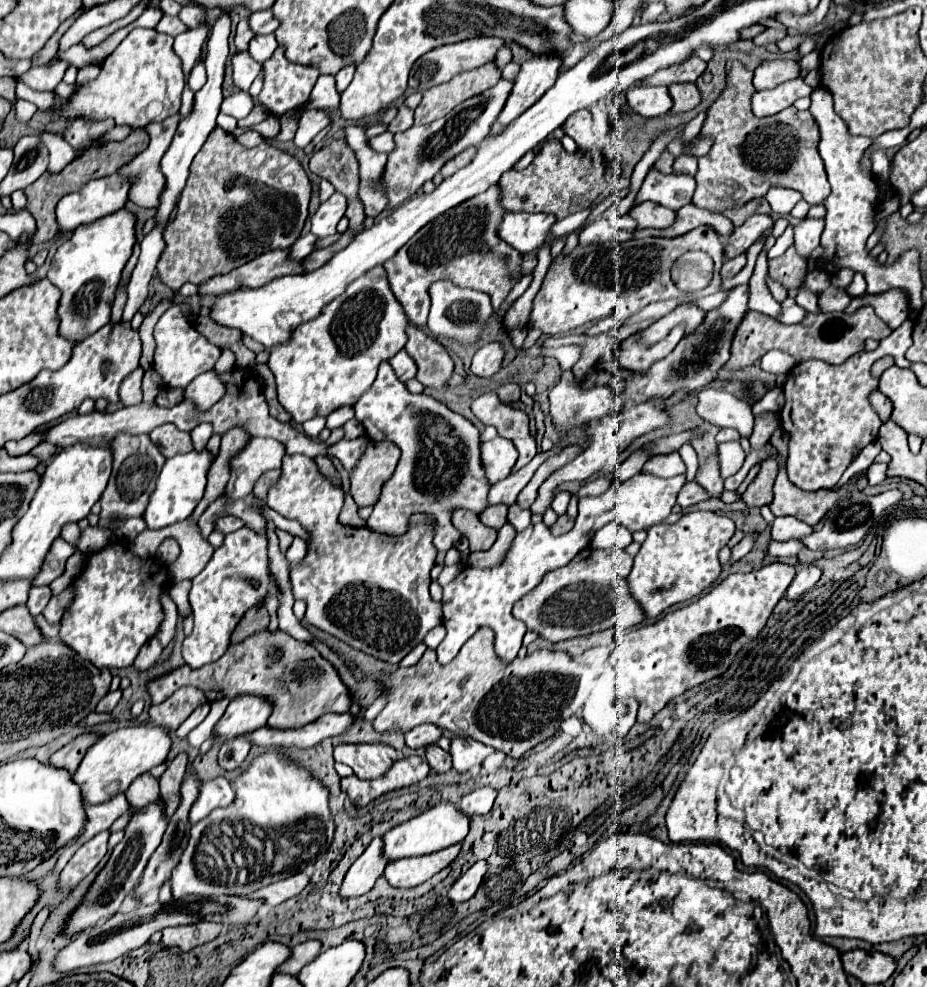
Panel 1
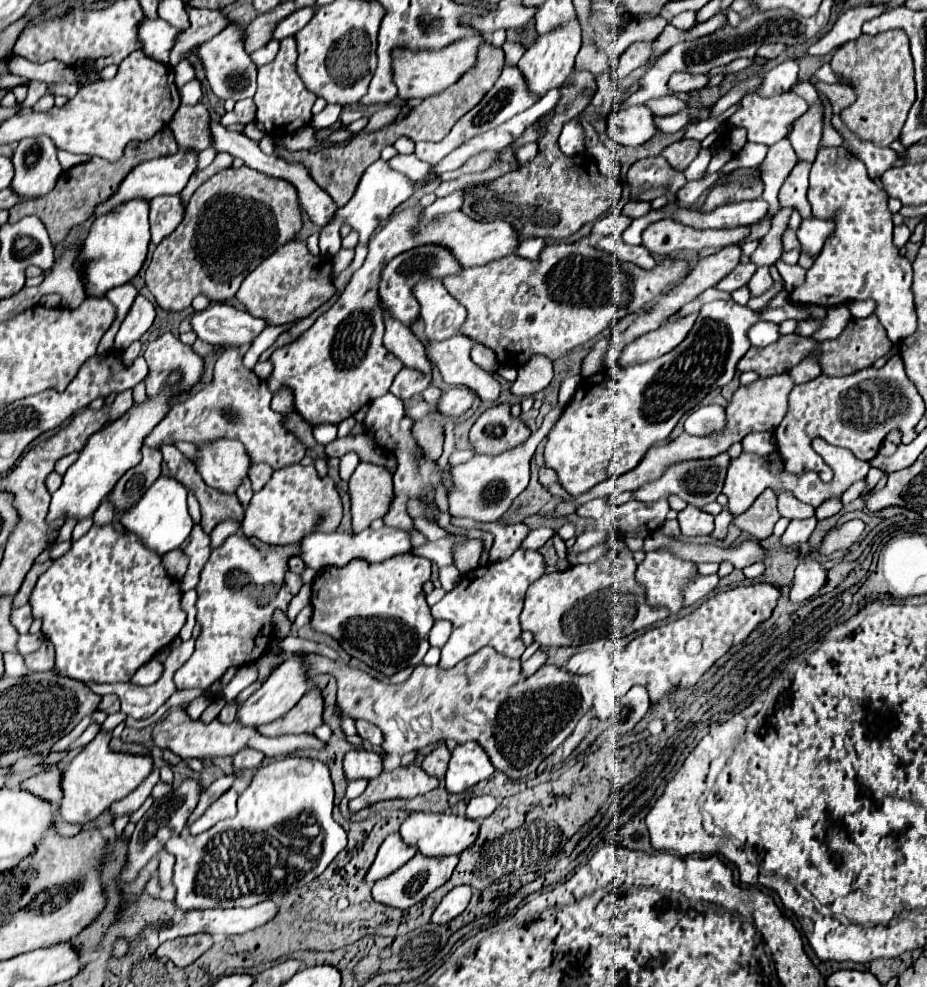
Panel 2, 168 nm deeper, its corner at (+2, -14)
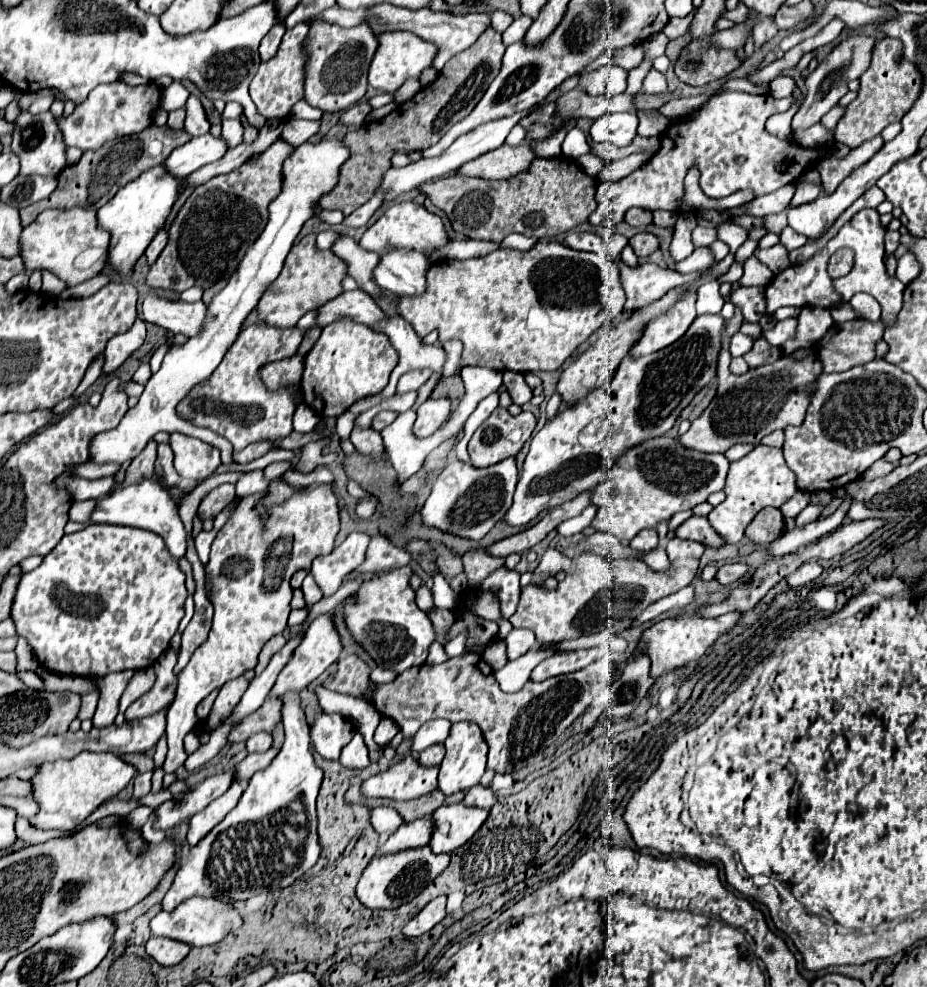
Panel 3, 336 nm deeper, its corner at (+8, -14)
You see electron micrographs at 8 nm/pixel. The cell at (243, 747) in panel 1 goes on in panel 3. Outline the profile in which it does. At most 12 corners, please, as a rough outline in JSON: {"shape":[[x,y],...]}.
{"shape":[[254,734],[246,742],[248,752],[266,752],[272,734]]}

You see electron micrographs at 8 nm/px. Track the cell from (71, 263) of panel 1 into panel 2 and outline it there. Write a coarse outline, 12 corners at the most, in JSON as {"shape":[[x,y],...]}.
{"shape":[[148,200],[96,218],[76,258],[88,298],[130,282],[150,244]]}

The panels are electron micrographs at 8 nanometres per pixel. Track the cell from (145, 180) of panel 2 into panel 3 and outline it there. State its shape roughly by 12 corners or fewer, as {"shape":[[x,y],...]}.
{"shape":[[196,136],[164,166],[178,178],[216,162],[228,150],[222,136]]}

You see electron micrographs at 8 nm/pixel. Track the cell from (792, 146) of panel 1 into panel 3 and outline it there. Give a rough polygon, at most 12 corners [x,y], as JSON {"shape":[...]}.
{"shape":[[850,36],[806,78],[792,128],[810,128],[870,66],[876,38]]}

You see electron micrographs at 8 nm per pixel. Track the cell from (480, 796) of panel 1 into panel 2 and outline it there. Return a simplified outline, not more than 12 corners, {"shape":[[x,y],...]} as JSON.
{"shape":[[474,796],[466,818],[484,820],[496,810],[492,796]]}

